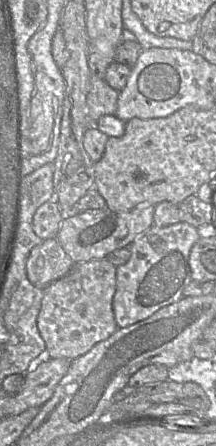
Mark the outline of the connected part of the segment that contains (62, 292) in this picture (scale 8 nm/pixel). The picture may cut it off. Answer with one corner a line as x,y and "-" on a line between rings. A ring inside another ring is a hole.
106,258
74,263
64,277
43,290
37,325
46,344
46,357
74,360
87,353
97,343
110,337
118,329
113,312
116,269
117,267

